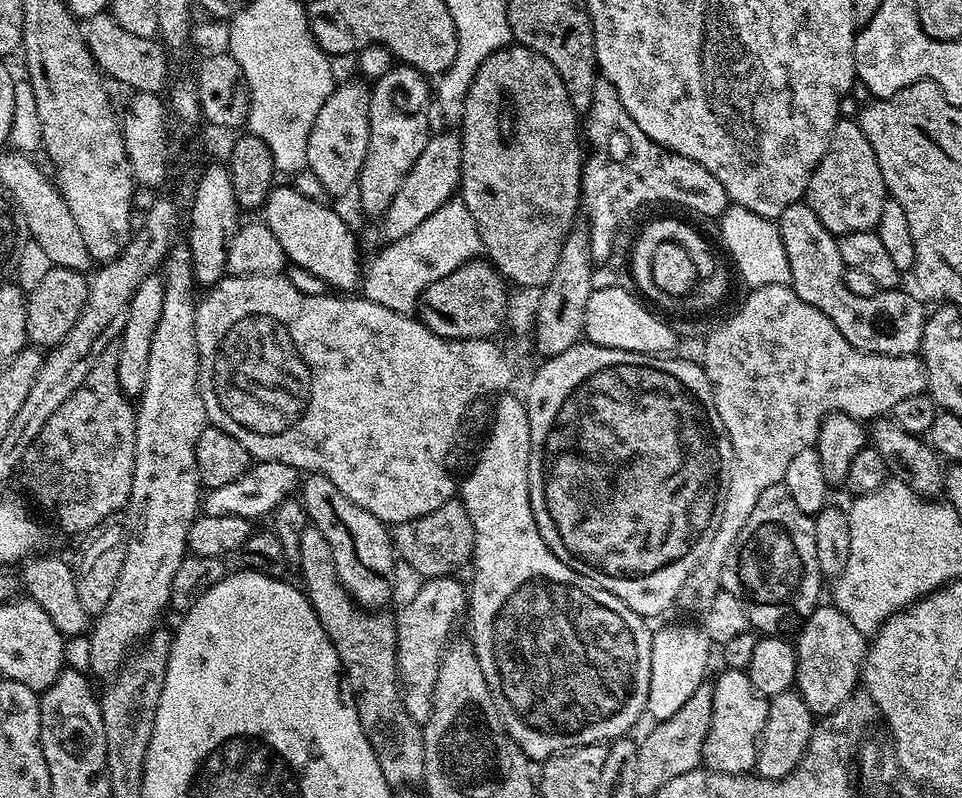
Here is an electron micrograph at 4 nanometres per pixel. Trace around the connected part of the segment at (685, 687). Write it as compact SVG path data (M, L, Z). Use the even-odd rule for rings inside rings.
M699 623L672 624L660 630L658 628L652 635L652 642L651 680L646 710L649 716L651 714L659 722L670 718L705 681L713 642Z

